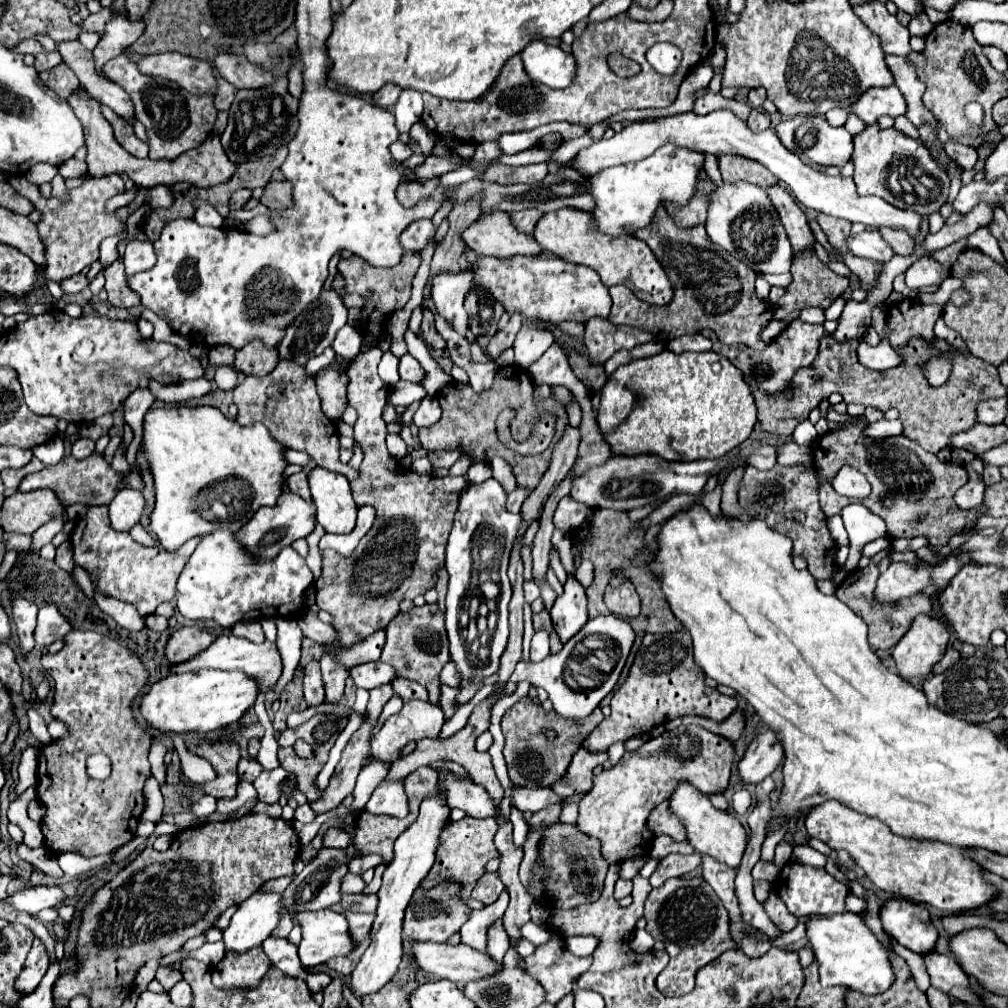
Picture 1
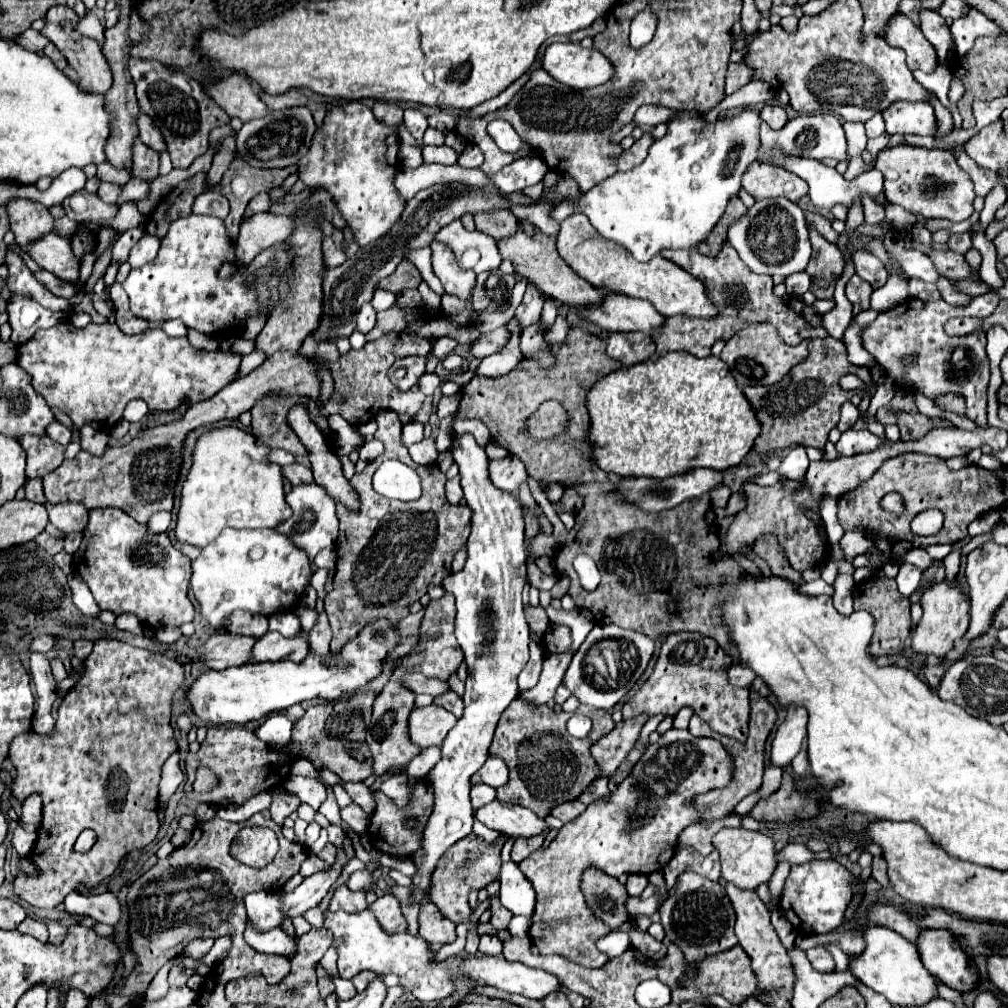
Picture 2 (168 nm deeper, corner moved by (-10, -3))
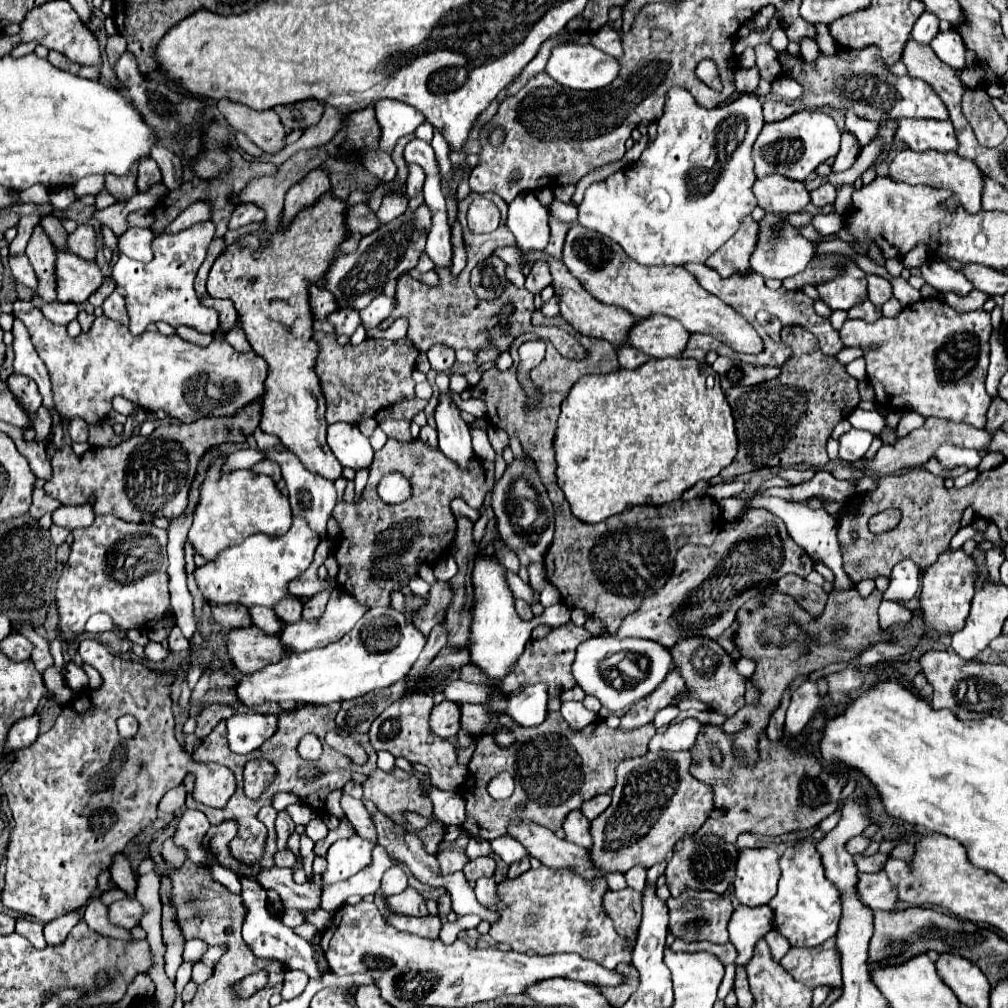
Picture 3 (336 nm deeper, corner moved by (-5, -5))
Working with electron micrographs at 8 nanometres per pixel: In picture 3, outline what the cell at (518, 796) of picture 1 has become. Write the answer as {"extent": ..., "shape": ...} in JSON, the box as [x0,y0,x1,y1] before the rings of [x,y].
{"extent":[563,810,593,848],"shape":[[[575,810],[569,814],[569,818],[563,822],[563,830],[567,834],[567,840],[573,842],[573,844],[579,844],[583,848],[591,848],[593,846],[593,840],[591,840],[591,832],[589,832],[589,822],[581,810]]]}

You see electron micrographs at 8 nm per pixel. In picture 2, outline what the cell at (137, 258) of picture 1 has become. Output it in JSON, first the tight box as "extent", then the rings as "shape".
{"extent":[128,234,160,268],"shape":[[[144,234],[140,238],[140,242],[132,248],[128,262],[132,264],[132,268],[142,268],[144,264],[148,264],[148,262],[152,262],[156,258],[158,248],[160,248],[160,240],[156,236]]]}

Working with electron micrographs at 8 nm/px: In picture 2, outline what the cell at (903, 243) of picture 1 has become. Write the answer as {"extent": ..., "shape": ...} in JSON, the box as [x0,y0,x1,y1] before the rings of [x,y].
{"extent":[928,250,972,280],"shape":[[[930,250],[928,256],[930,256],[930,260],[934,260],[934,266],[938,268],[938,272],[948,280],[970,278],[970,274],[972,274],[972,270],[964,262],[962,254],[956,254],[950,250]]]}

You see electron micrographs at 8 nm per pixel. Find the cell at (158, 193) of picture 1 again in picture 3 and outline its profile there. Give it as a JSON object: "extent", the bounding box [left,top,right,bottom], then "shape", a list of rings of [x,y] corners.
{"extent":[67,224,97,260],"shape":[[[89,224],[77,226],[77,230],[67,236],[67,246],[77,256],[87,258],[87,260],[95,260],[97,238],[95,238],[95,232],[93,232],[93,226],[89,226]]]}

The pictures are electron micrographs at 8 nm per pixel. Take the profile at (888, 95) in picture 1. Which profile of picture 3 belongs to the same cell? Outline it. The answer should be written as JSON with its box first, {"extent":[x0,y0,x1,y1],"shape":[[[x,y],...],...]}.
{"extent":[897,120,957,152],"shape":[[[897,120],[897,138],[901,138],[915,152],[955,152],[957,136],[949,120]]]}

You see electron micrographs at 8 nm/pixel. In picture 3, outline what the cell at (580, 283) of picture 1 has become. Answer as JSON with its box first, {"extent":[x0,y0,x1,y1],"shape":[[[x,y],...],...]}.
{"extent":[629,316,691,358],"shape":[[[651,316],[633,328],[629,344],[653,358],[677,358],[687,348],[689,336],[691,334],[681,326],[681,322],[665,316]]]}

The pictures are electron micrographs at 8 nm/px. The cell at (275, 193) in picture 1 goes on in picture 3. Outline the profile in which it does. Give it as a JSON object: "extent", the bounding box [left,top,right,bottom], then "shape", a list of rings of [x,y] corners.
{"extent":[347,204,381,236],"shape":[[[355,204],[351,206],[349,214],[347,214],[347,228],[351,232],[361,232],[363,236],[369,232],[375,232],[377,228],[381,228],[381,222],[377,222],[375,212],[369,208],[369,204]]]}

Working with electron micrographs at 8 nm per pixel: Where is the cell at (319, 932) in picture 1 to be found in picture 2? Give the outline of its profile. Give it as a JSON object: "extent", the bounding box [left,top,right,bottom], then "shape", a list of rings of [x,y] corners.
{"extent":[324,910,456,1002],"shape":[[[364,910],[358,914],[348,912],[324,912],[324,926],[332,930],[334,938],[340,938],[340,956],[338,956],[338,972],[340,978],[352,978],[362,970],[372,970],[376,974],[398,974],[400,984],[410,990],[418,1000],[430,1002],[448,996],[454,990],[456,972],[440,970],[436,966],[428,966],[430,958],[434,956],[428,952],[428,944],[422,938],[410,936],[408,932],[402,934],[386,934],[380,924],[376,922],[374,914]]]}

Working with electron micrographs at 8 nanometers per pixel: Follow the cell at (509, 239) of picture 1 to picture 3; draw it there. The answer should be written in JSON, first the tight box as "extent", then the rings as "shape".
{"extent":[523,252,637,346],"shape":[[[527,252],[523,254],[523,260],[525,262],[535,262],[535,260],[547,260],[549,268],[551,268],[551,276],[553,276],[553,286],[555,286],[555,294],[559,294],[561,298],[561,316],[573,326],[575,332],[583,334],[583,336],[593,336],[593,338],[601,338],[601,340],[607,340],[611,342],[613,346],[623,346],[627,344],[627,338],[629,338],[629,332],[631,328],[637,324],[637,318],[633,318],[627,310],[621,310],[619,306],[607,306],[599,300],[595,300],[583,286],[581,282],[577,282],[577,278],[573,278],[573,274],[569,274],[569,270],[565,270],[565,264],[547,256],[545,252]]]}

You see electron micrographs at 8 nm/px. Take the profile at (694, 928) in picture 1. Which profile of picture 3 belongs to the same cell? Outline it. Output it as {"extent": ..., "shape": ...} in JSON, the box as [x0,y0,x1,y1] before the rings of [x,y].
{"extent":[667,890,733,944],"shape":[[[685,890],[679,898],[669,898],[667,906],[669,906],[669,918],[671,918],[669,932],[675,934],[677,938],[683,938],[687,942],[693,942],[693,940],[709,940],[715,944],[729,942],[727,924],[733,914],[733,904],[731,904],[729,896],[725,896],[725,894],[721,896],[715,892]]]}

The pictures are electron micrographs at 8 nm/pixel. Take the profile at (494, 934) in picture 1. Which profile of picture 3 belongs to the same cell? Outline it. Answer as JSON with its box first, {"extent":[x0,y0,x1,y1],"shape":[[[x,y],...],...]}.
{"extent":[475,878,499,906],"shape":[[[479,878],[475,884],[475,896],[477,896],[479,904],[483,904],[483,906],[497,904],[499,898],[497,898],[495,890],[497,890],[497,882],[493,878]]]}

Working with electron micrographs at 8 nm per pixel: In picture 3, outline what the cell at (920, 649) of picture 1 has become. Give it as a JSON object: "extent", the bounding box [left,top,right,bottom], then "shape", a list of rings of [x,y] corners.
{"extent":[921,548,979,636],"shape":[[[947,548],[937,562],[933,562],[923,574],[923,592],[921,592],[921,606],[923,606],[923,620],[929,632],[949,636],[965,624],[965,618],[971,608],[971,600],[975,594],[975,582],[979,578],[977,562],[963,552],[963,548],[951,550]]]}

